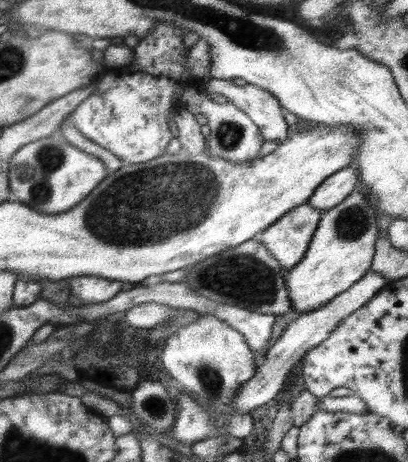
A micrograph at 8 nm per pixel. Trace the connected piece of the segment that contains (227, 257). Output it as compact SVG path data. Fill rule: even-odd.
M249 239L237 247L221 251L215 257L203 259L195 267L187 267L185 283L199 295L219 303L232 304L262 314L283 315L290 310L286 281L281 275L283 271L284 269L279 266L263 243ZM215 259L219 259L217 267L213 265Z

